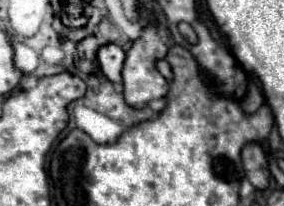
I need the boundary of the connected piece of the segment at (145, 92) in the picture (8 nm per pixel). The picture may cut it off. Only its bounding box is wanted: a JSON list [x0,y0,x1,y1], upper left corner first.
[123,25,167,109]

